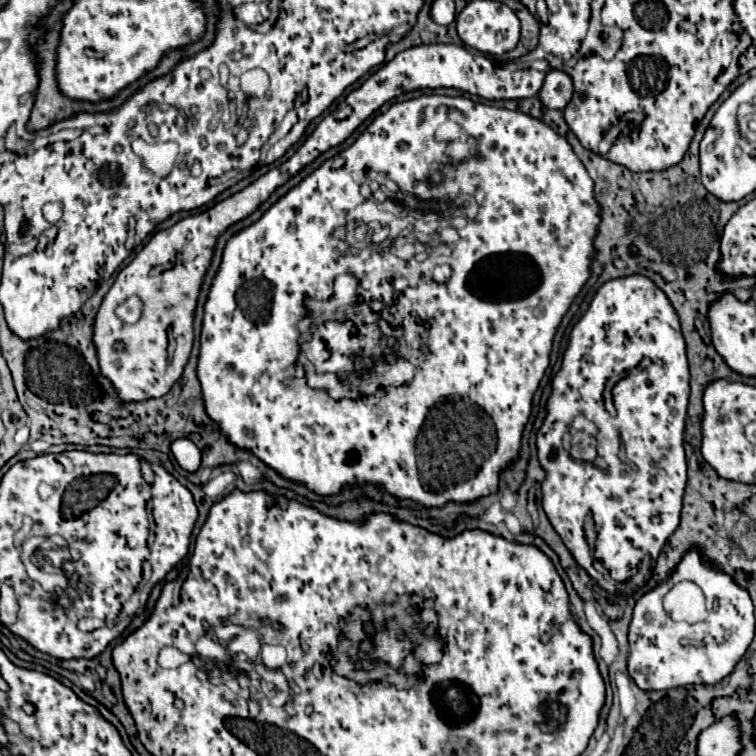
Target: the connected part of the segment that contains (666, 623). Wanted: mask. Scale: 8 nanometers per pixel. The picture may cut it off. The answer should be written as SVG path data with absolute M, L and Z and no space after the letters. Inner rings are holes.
M691 550L683 556L675 574L665 584L659 584L637 600L628 630L629 674L641 690L669 690L685 684L719 682L725 674L731 674L733 666L741 660L753 640L753 632L753 602L747 590L739 588L731 576L701 562L699 552ZM685 580L697 584L705 594L707 618L703 622L675 622L663 608L667 592Z

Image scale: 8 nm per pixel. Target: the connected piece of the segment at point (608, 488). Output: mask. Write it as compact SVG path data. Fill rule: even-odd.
M635 274L635 276L627 276L627 278L617 278L617 280L609 280L609 282L605 282L605 284L603 284L603 286L601 286L601 288L599 288L599 290L597 290L597 292L596 292L596 294L595 294L595 298L593 298L593 302L591 302L591 306L589 306L589 310L587 310L587 312L585 312L585 314L583 314L583 318L581 318L581 320L579 320L579 322L577 322L577 324L575 324L575 326L573 326L573 330L571 330L571 338L569 338L569 346L567 346L567 350L565 350L565 356L563 356L563 366L561 366L561 370L559 370L559 374L557 374L557 376L555 376L555 378L553 378L553 394L551 394L551 398L549 398L549 400L547 400L547 418L545 418L545 422L543 422L543 426L541 426L541 430L539 430L539 434L537 434L537 450L539 450L539 462L541 462L541 466L543 466L543 470L545 470L545 472L547 472L547 476L545 476L545 480L543 480L543 484L541 484L541 490L543 490L543 510L545 510L545 514L547 514L547 518L549 518L549 522L551 522L551 524L553 524L553 528L555 528L555 532L557 532L557 534L559 534L559 536L561 536L561 540L563 540L563 544L565 544L565 546L567 546L567 548L569 548L569 552L571 552L571 554L573 554L573 558L575 558L575 562L577 562L577 564L579 564L579 566L581 566L581 568L585 568L585 570L587 570L587 574L589 574L589 576L591 576L591 578L595 578L595 580L599 580L599 582L601 582L601 574L599 574L599 572L597 572L597 570L595 570L595 568L593 568L593 556L591 556L591 552L589 552L589 546L587 546L587 540L585 540L585 530L583 530L583 520L585 520L585 514L587 514L587 512L589 512L589 510L593 510L593 520L595 520L595 524L597 524L597 534L599 534L599 536L597 536L597 544L595 544L595 558L597 558L597 560L599 560L599 562L601 562L601 564L603 564L603 566L605 566L605 568L607 568L607 570L609 570L609 576L611 576L611 578L613 578L613 580L617 580L617 582L627 582L627 580L631 580L631 578L633 578L633 576L635 576L635 574L637 574L637 568L639 568L639 564L641 564L641 560L643 560L643 558L645 558L645 556L647 556L647 554L657 554L657 558L659 558L659 554L661 554L661 548L663 548L663 546L665 546L665 542L667 542L667 538L669 538L669 536L671 536L671 534L673 534L673 532L675 532L675 530L677 530L677 526L679 526L679 520L681 520L681 510L683 510L683 494L685 494L685 486L687 486L687 462L685 462L685 450L683 450L683 438L685 438L685 416L687 416L687 400L689 400L689 364L688 364L688 360L687 360L687 355L686 355L686 350L685 350L685 340L683 340L683 336L681 336L681 328L679 328L679 320L677 320L677 318L675 318L675 310L673 310L673 306L671 306L671 302L669 302L669 300L667 300L667 296L665 296L665 294L663 294L663 292L661 292L661 290L659 290L659 288L657 288L657 286L655 286L655 284L653 284L653 282L651 282L651 280L649 280L649 278L645 278L645 276L639 276L639 274ZM633 302L637 302L637 306L643 306L643 302L647 302L647 304L645 304L645 306L647 306L647 314L643 314L643 312L641 312L641 310L635 310L635 308L633 308ZM639 362L640 362L640 367L641 367L641 368L643 368L643 370L631 370L631 368L635 368L635 366L637 366L637 364L639 364ZM579 414L583 414L583 416L587 416L587 418L589 418L589 420L591 420L591 422L593 422L593 424L595 424L595 426L597 426L597 428L599 428L599 446L601 446L601 450L599 450L599 456L597 456L597 458L595 458L595 460L593 460L593 462L583 462L583 460L575 460L575 458L571 458L571 456L569 456L569 454L567 454L567 450L565 450L565 448L563 448L563 444L561 444L561 436L563 436L563 434L565 434L565 430L567 430L567 426L569 426L569 424L571 424L571 422L573 422L573 418L575 418L575 416L579 416Z

